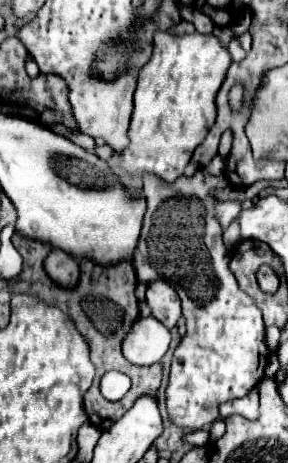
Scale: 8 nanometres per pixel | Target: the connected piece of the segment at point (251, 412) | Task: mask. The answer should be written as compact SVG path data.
M250 391L244 399L236 399L232 403L220 405L220 417L226 419L230 415L242 415L248 419L258 419L258 391Z

